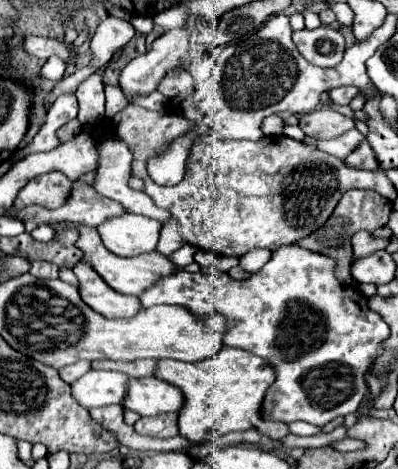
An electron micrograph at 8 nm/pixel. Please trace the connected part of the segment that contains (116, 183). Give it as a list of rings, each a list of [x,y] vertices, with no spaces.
[[[106,135],[104,139],[100,139],[98,151],[100,151],[100,163],[98,163],[98,169],[96,169],[96,183],[94,183],[94,187],[96,187],[96,191],[98,191],[100,195],[118,201],[118,203],[120,203],[126,211],[130,211],[130,213],[138,213],[138,215],[152,217],[152,219],[160,221],[162,225],[164,225],[168,219],[172,219],[170,211],[156,207],[154,201],[148,199],[148,195],[146,195],[144,191],[136,191],[136,189],[132,189],[132,187],[128,185],[128,179],[132,177],[132,169],[130,169],[132,153],[128,151],[128,147],[126,147],[126,143],[124,143],[122,139],[118,139],[118,137],[114,137],[114,135]]]

